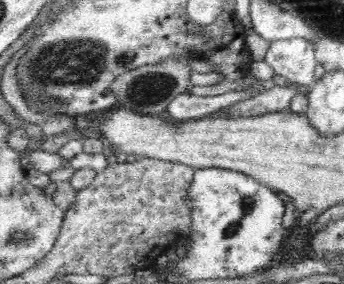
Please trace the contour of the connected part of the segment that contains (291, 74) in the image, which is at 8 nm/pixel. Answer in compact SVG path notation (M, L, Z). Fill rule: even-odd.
M302 38L270 42L265 60L277 75L293 84L309 88L316 81L314 71L319 63L315 46Z

